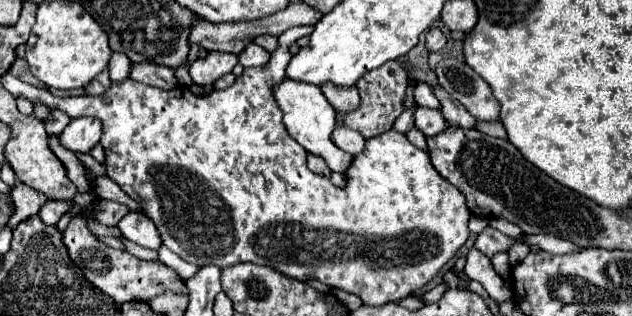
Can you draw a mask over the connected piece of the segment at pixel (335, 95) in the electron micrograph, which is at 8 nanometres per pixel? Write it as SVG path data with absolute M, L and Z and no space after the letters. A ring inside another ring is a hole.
M326 84L322 88L326 100L336 108L336 112L352 112L360 106L360 96L358 96L358 90L356 88L338 88L334 84Z

